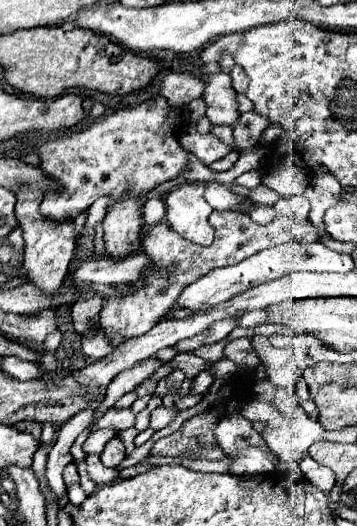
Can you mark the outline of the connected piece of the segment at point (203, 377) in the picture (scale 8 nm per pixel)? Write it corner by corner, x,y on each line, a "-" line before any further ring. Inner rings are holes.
209,370
199,372
197,378
195,378
195,384
193,384
193,394
205,394
213,380
215,380
215,378
213,378
213,374
211,374

